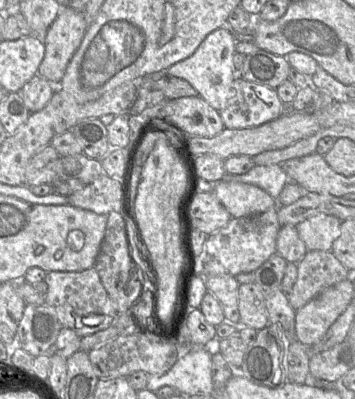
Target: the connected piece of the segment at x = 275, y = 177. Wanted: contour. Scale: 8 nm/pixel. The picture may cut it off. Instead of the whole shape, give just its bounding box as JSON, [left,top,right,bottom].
[222,164,290,202]

